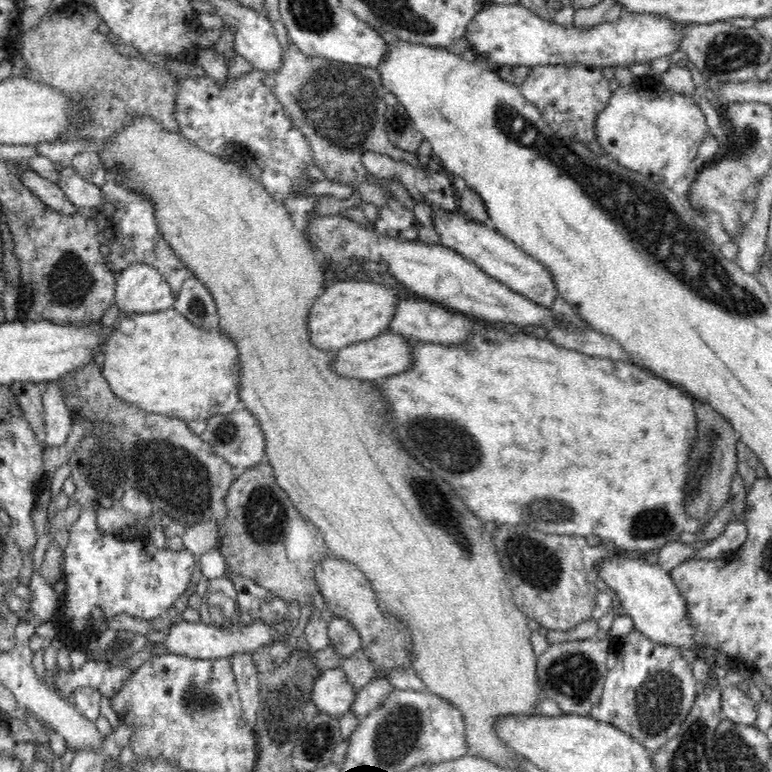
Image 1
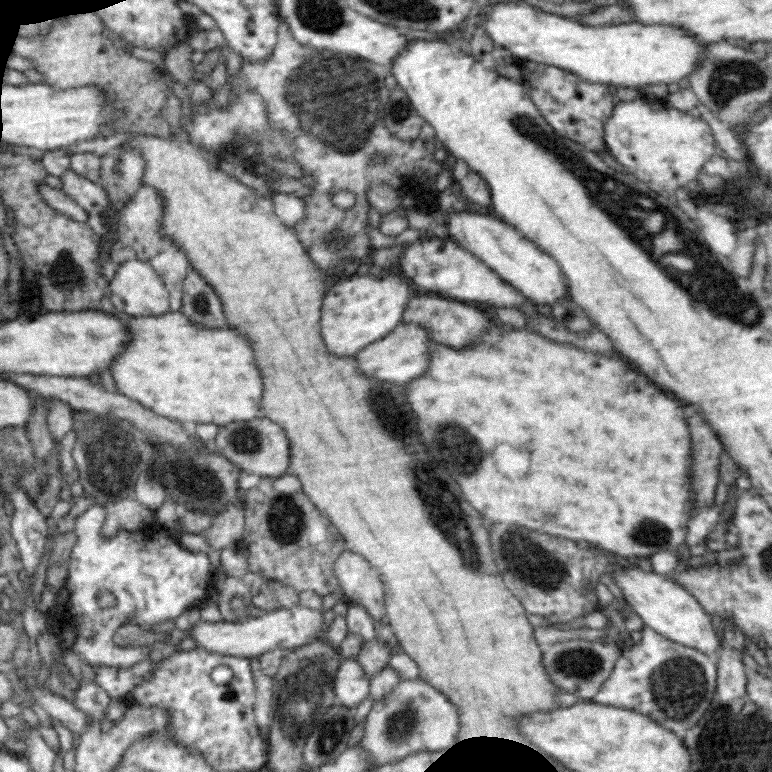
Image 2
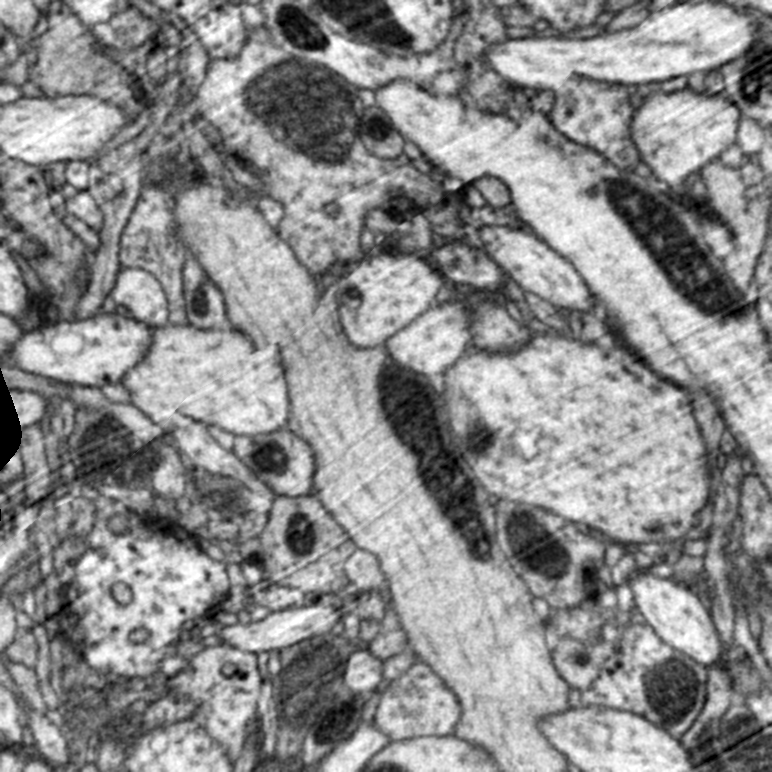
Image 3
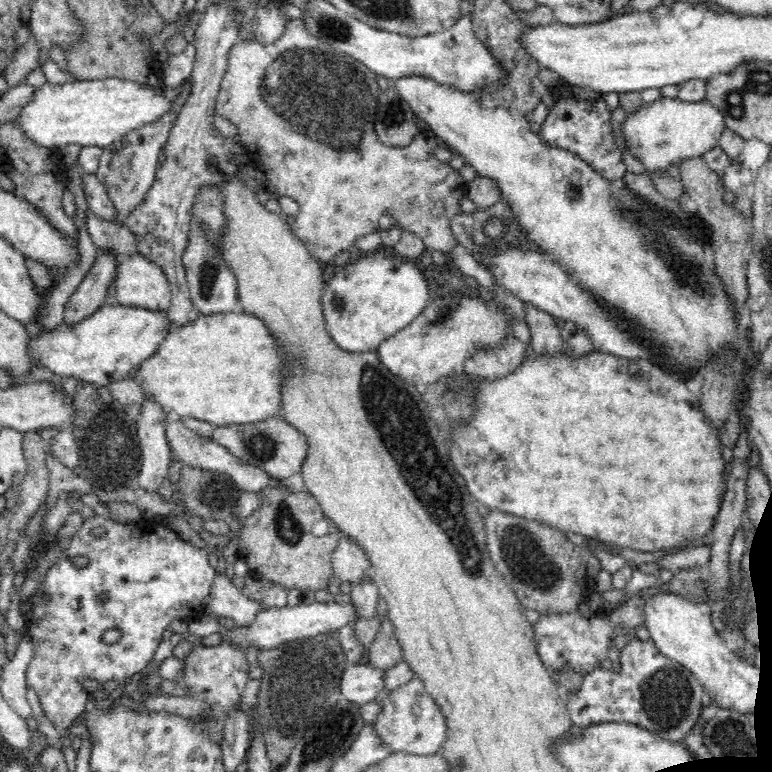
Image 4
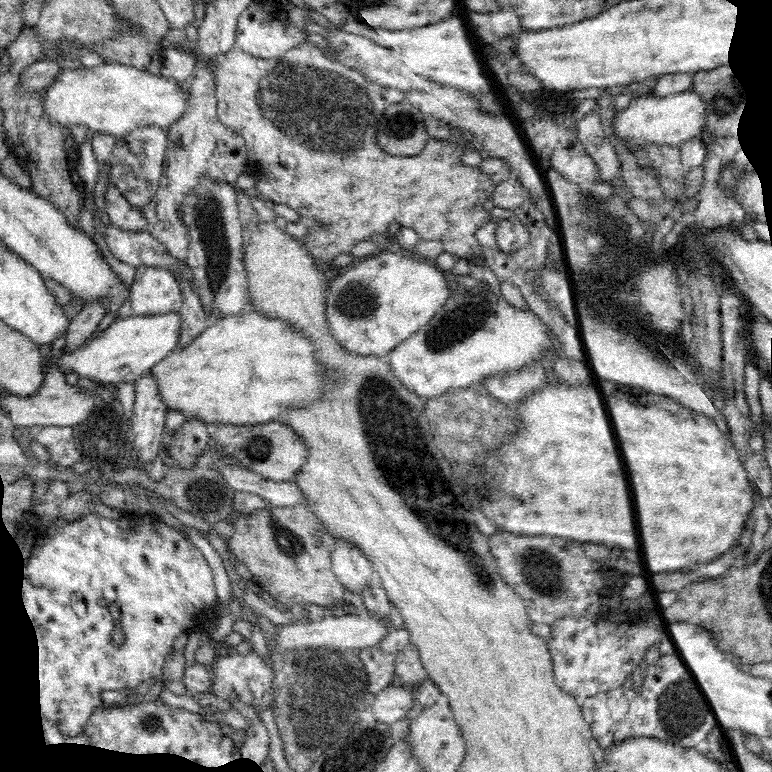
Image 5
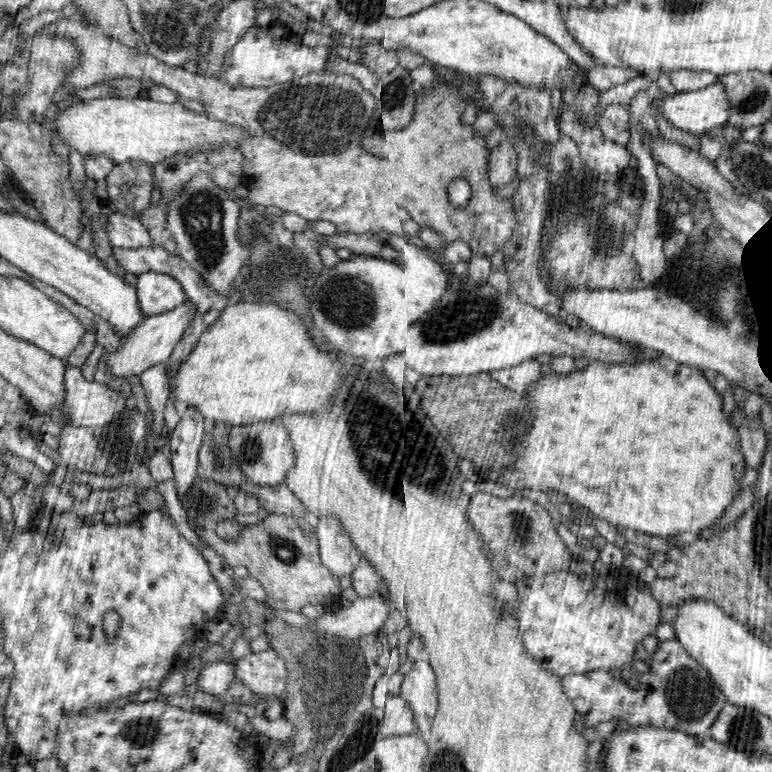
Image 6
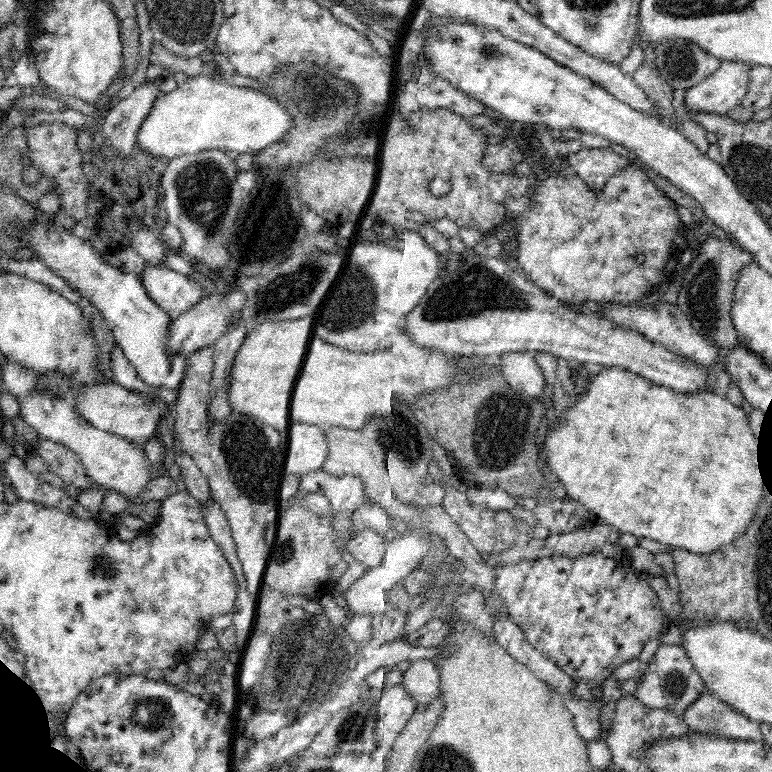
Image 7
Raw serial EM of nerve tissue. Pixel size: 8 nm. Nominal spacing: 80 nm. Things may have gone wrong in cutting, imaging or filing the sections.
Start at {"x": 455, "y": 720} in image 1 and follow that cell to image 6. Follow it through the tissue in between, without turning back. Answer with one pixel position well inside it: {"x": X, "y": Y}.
{"x": 420, "y": 690}

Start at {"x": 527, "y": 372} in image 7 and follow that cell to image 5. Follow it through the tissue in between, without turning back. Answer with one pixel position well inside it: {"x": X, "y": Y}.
{"x": 509, "y": 388}

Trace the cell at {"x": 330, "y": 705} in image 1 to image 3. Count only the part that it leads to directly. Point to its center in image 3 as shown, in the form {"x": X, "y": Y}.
{"x": 363, "y": 672}

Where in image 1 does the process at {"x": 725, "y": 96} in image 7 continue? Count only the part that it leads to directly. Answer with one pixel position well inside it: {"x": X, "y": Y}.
{"x": 647, "y": 128}

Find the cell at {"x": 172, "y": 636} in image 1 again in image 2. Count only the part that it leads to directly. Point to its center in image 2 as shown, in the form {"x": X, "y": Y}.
{"x": 292, "y": 628}

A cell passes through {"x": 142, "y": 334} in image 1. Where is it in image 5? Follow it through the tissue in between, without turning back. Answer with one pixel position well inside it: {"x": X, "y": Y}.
{"x": 241, "y": 370}

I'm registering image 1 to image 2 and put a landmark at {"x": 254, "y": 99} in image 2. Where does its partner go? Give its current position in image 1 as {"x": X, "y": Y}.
{"x": 258, "y": 96}

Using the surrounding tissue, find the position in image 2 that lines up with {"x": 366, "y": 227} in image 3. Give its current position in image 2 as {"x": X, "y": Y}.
{"x": 375, "y": 218}

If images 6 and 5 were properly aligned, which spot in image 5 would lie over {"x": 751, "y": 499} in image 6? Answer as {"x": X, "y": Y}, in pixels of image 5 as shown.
{"x": 769, "y": 537}

